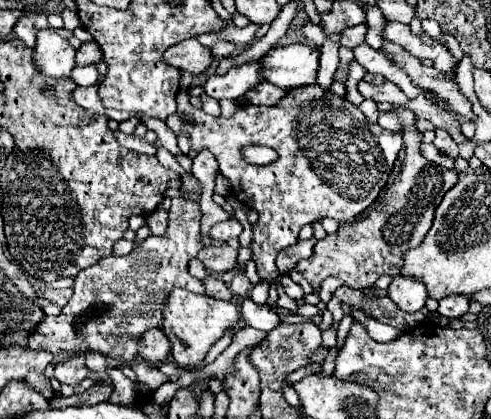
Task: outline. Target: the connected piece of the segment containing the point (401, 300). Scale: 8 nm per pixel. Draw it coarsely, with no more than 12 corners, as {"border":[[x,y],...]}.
{"border":[[395,276],[389,298],[405,312],[425,306],[425,284]]}

